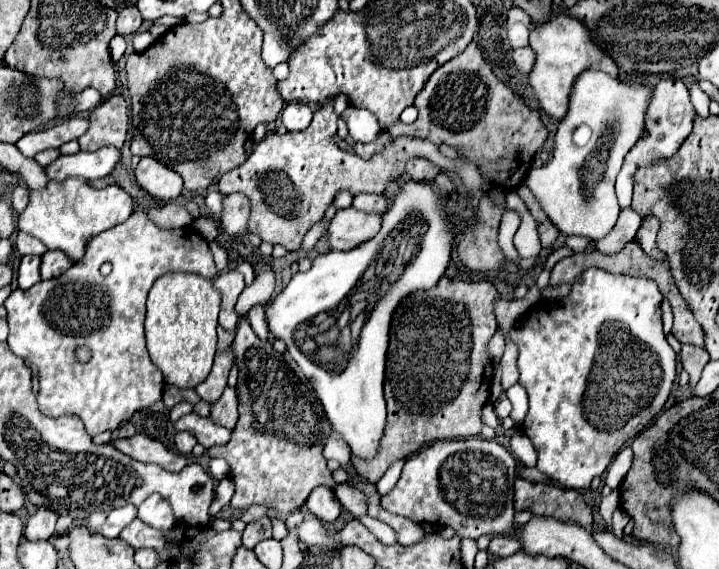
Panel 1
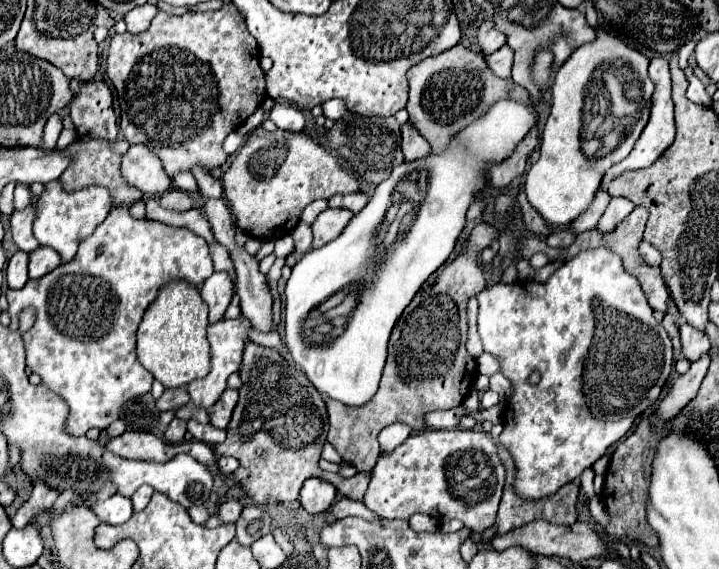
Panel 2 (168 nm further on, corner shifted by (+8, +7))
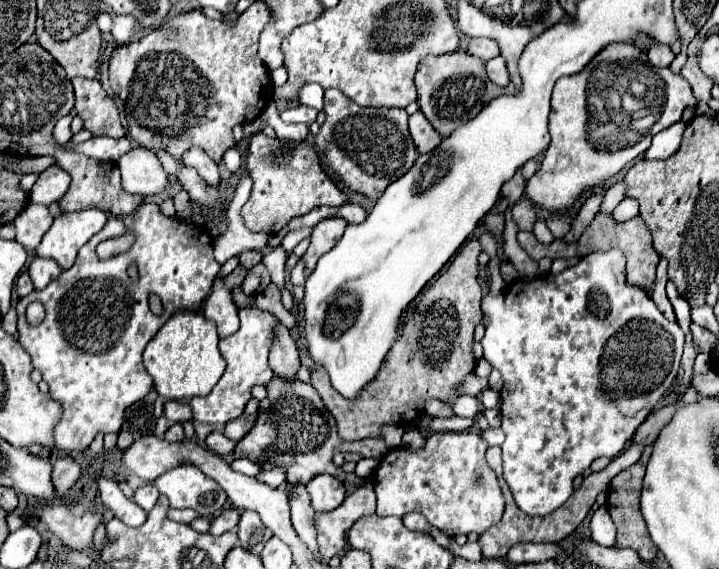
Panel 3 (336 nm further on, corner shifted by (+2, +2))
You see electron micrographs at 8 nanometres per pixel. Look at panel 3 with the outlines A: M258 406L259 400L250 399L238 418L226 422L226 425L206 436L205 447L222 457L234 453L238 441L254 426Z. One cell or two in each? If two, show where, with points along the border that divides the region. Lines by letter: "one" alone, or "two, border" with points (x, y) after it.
A: two, border (218, 429), (227, 437), (237, 442)

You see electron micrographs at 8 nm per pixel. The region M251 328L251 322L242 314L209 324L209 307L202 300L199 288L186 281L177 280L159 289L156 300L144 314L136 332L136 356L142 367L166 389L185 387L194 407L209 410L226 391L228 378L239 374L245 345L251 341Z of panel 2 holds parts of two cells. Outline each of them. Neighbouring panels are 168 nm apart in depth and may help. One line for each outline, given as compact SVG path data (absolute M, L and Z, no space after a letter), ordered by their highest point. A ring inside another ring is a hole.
M183 280L171 282L159 289L156 300L149 305L136 332L137 359L166 389L188 386L191 381L206 377L211 368L211 348L206 338L208 325L209 307L202 300L199 288Z
M242 314L235 318L223 318L217 323L208 325L206 338L208 338L211 348L210 371L206 377L191 381L188 386L185 386L194 407L209 410L226 391L228 378L233 374L239 374L243 365L245 345L251 341L251 328L253 328L251 322Z

